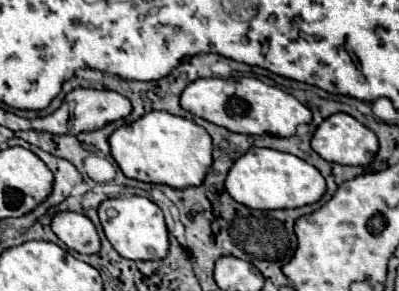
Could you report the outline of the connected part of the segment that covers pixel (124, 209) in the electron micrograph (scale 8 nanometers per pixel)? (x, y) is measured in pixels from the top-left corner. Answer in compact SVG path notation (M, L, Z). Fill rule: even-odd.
M125 196L125 198L107 198L99 204L99 218L107 240L113 248L129 260L161 260L169 250L169 234L165 228L163 212L145 196ZM107 210L117 210L115 218L107 216Z

